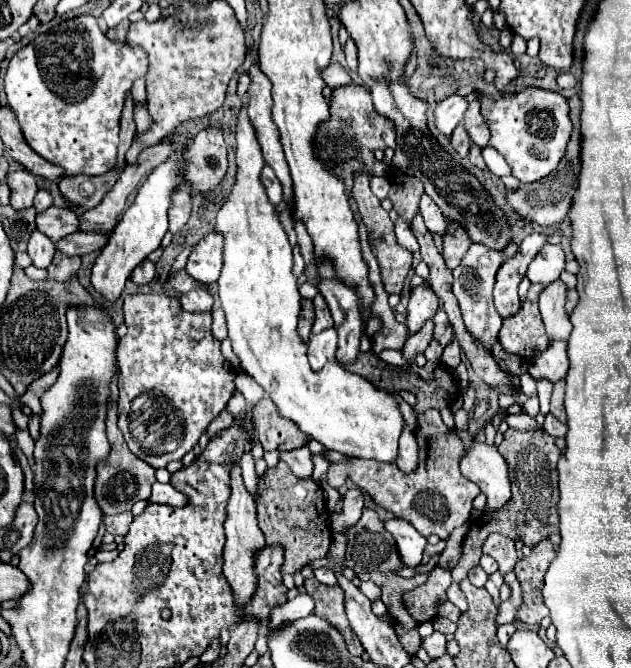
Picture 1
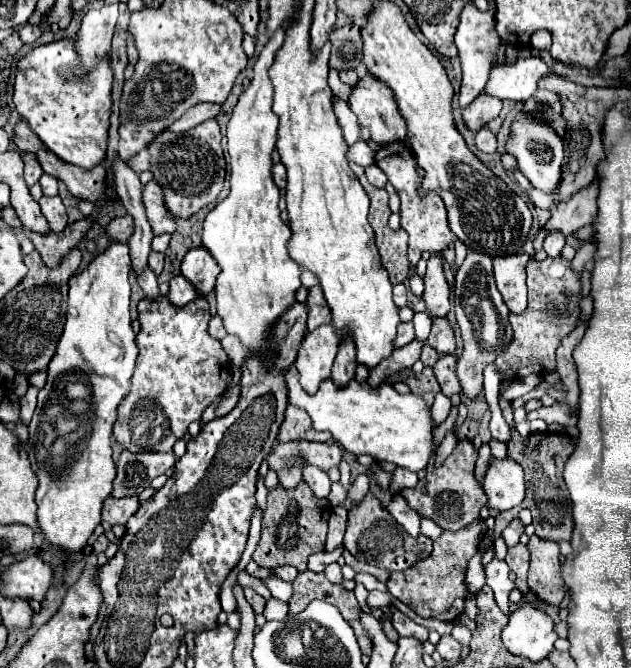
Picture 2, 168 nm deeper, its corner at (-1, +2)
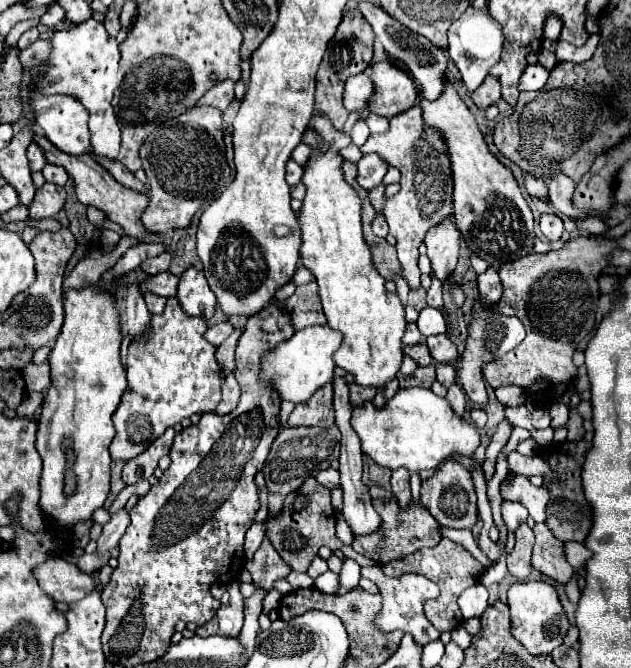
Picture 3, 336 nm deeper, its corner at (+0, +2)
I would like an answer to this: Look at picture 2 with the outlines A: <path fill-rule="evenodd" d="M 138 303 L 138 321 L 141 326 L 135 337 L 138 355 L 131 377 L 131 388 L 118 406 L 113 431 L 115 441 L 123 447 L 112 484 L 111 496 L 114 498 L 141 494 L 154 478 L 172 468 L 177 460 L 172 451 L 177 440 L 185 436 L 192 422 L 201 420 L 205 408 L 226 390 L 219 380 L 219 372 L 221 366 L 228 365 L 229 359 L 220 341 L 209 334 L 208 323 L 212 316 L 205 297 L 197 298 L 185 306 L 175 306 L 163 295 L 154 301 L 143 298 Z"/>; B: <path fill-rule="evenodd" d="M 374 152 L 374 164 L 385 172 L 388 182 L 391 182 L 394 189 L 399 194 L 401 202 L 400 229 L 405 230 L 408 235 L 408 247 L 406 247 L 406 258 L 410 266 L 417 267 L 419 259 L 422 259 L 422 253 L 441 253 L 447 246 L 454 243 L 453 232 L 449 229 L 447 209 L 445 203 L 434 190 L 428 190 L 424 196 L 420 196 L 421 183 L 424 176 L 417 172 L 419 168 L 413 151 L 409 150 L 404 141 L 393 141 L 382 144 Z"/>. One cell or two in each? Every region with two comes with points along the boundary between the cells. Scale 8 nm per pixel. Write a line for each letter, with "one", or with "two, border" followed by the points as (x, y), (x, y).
A: two, border (123, 449), (133, 452), (150, 450), (171, 451)
B: one

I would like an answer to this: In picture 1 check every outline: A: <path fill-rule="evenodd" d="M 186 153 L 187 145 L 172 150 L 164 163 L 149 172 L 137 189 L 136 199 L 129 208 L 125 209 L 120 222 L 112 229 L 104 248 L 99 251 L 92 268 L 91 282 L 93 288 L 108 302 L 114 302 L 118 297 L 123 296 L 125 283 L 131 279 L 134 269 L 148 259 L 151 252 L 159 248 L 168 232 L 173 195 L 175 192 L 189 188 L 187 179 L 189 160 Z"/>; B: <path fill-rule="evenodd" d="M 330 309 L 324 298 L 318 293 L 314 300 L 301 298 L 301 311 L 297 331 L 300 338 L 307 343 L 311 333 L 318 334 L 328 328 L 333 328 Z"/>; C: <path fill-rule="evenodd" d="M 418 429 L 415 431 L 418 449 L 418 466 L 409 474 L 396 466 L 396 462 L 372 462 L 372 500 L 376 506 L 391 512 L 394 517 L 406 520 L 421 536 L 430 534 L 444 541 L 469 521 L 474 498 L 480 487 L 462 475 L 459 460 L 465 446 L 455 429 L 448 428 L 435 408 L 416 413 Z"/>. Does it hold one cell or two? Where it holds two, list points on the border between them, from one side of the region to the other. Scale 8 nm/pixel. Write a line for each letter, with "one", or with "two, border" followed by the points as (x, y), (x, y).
A: one
B: two, border (312, 301), (314, 320), (311, 332)
C: one

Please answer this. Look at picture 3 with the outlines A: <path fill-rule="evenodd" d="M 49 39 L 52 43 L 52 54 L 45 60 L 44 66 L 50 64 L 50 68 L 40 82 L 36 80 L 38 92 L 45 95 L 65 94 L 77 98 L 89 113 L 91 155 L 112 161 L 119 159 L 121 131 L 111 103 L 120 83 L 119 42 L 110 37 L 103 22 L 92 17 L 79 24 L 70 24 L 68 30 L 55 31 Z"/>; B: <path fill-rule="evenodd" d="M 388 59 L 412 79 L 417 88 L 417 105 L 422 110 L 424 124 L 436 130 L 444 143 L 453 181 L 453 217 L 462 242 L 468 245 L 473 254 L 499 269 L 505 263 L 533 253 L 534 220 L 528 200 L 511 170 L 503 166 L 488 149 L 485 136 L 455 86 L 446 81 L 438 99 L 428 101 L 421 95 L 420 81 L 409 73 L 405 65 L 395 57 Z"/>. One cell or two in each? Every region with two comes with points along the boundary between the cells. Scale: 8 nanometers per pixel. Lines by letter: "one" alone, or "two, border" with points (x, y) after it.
A: one
B: one

